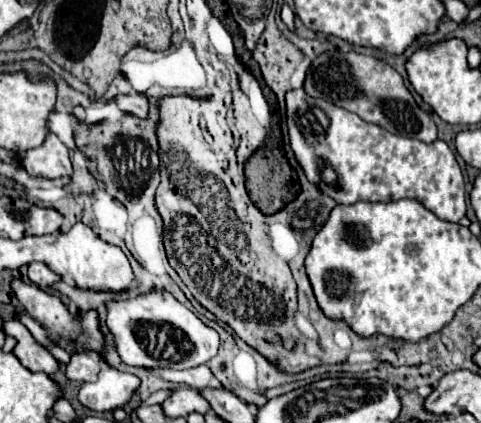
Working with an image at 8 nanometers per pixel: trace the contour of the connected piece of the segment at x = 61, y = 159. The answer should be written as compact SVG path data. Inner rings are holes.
M48 135L40 149L28 149L20 165L26 169L30 177L58 179L64 175L72 175L72 161L68 147L58 139L58 135Z

